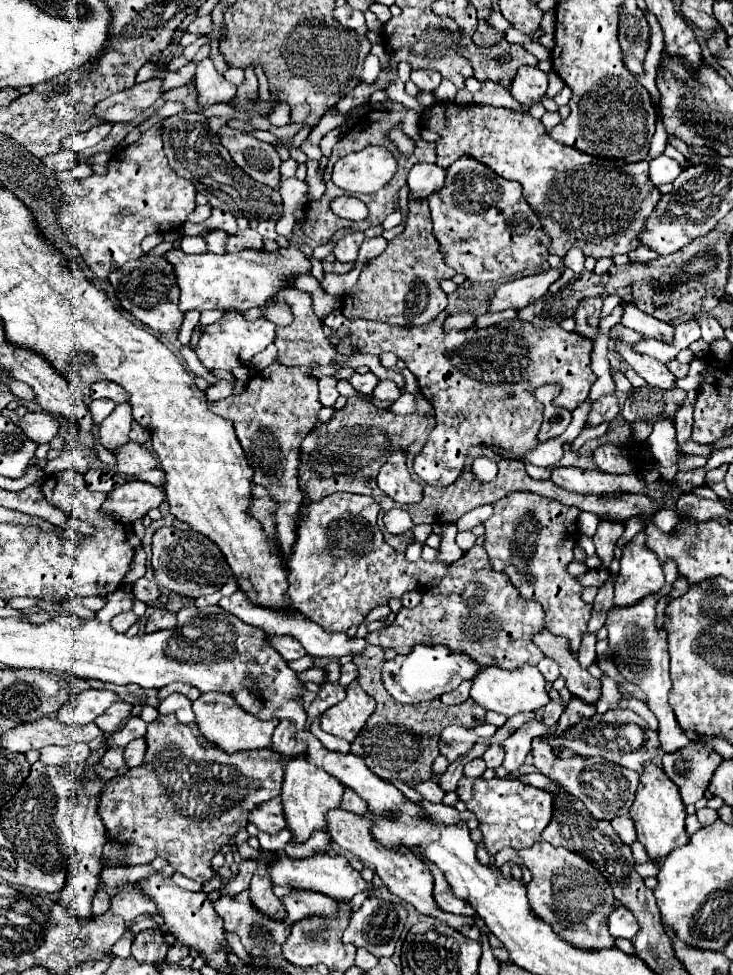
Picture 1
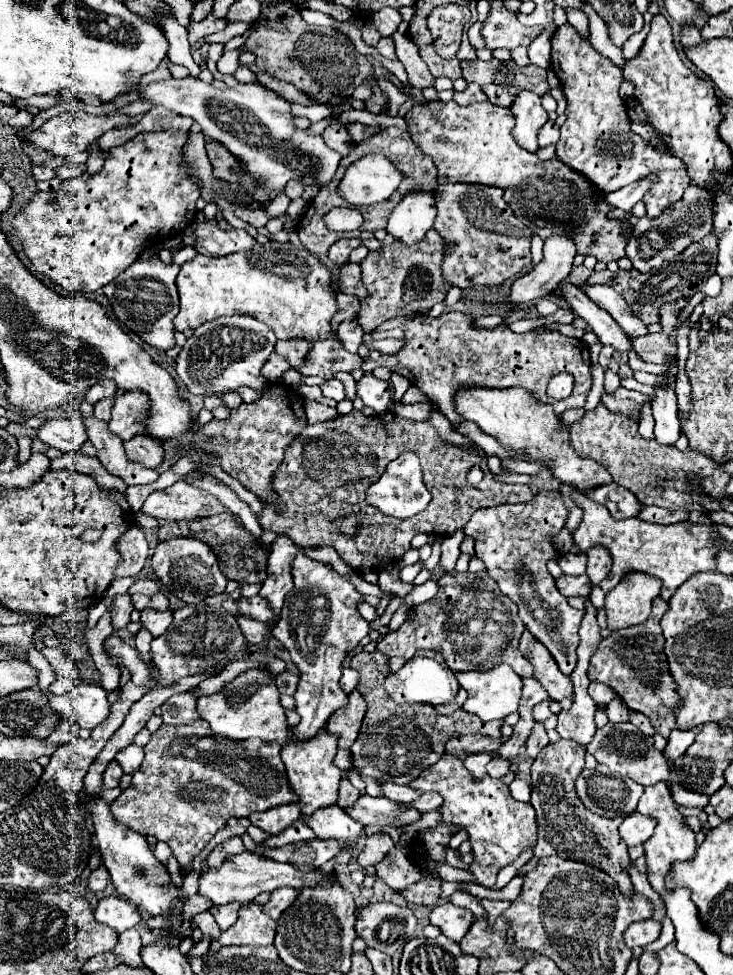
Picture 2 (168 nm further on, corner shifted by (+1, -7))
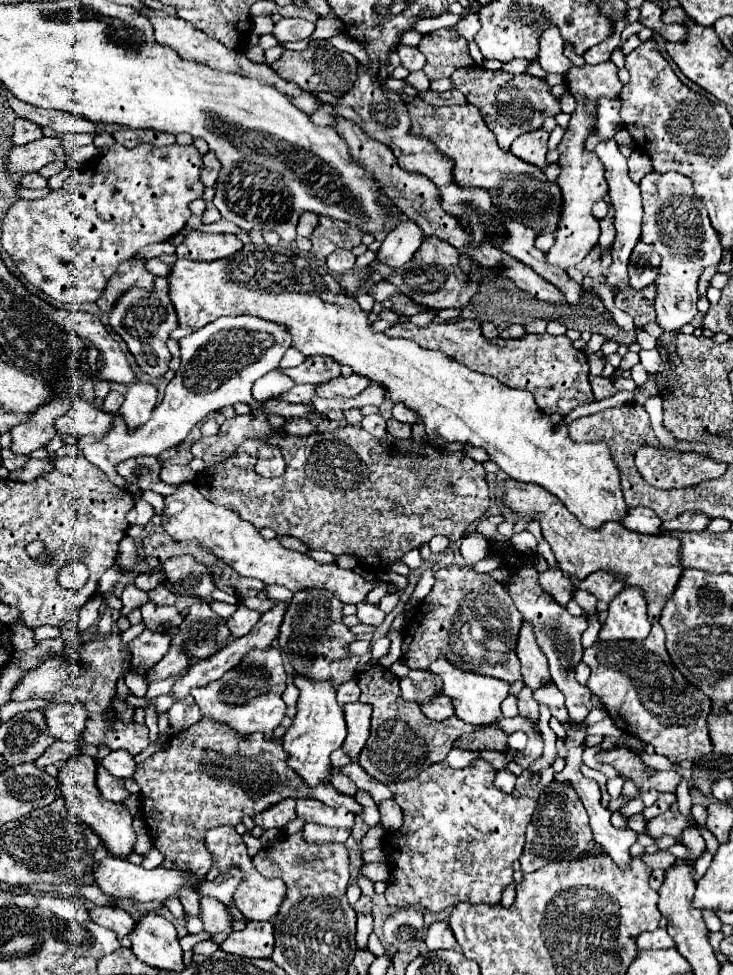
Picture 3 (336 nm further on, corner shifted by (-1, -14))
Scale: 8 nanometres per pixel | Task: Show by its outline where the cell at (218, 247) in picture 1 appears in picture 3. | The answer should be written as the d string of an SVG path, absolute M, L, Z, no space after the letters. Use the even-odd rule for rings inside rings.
M159 258L145 260L145 270L151 272L153 276L167 276L169 274L169 266L165 262L161 262Z

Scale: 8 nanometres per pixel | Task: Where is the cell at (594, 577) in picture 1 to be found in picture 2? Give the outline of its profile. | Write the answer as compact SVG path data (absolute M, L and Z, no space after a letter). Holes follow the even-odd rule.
M561 575L557 579L557 587L559 587L559 591L565 597L571 597L571 595L583 595L583 597L587 597L591 593L591 589L593 589L591 581L587 581L587 575L579 575L579 577Z

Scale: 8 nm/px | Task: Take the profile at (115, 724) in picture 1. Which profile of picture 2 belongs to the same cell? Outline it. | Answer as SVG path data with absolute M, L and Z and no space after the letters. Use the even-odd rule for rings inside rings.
M87 683L73 687L65 695L49 693L49 705L63 719L75 717L81 729L99 727L111 713L107 691L99 685L87 685Z

